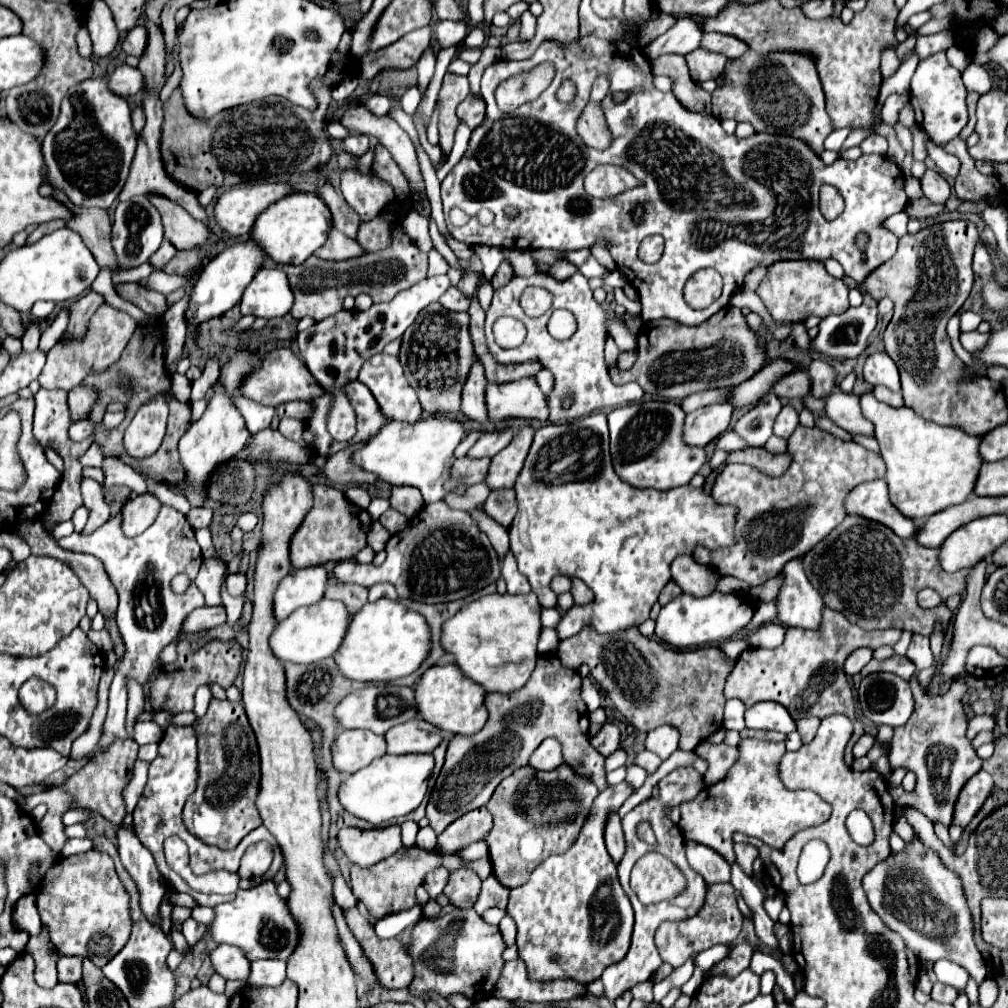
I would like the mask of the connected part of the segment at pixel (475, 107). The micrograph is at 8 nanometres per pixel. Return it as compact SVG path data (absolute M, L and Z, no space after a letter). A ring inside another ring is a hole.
M470 93L460 105L458 105L458 117L464 119L470 129L478 127L484 119L484 99L480 95L474 95Z

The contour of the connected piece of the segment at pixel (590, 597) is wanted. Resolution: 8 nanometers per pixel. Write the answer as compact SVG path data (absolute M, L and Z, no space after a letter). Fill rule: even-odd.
M572 579L572 591L570 593L572 593L576 605L586 605L586 603L594 601L594 593L580 579Z

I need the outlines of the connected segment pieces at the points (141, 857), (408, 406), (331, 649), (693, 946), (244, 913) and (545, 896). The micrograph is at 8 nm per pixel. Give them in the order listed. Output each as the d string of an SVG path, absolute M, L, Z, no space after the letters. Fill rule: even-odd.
M132 827L118 829L120 861L140 891L140 909L152 925L160 925L160 903L166 895L166 881L156 869L152 853L136 839Z
M386 353L374 355L374 357L368 359L368 363L364 363L364 367L360 369L358 381L364 383L364 385L372 391L372 395L374 395L374 399L376 399L382 415L384 415L388 421L416 423L416 421L422 419L422 405L420 405L420 401L418 401L416 391L414 391L412 385L406 381L398 357L392 357L392 355L386 355Z
M322 599L314 605L300 607L292 615L288 615L284 621L276 625L276 629L270 635L270 649L274 657L282 663L316 663L320 659L332 657L336 653L336 647L340 647L340 639L344 639L344 631L348 627L348 611L344 603Z
M718 883L716 887L708 887L708 897L704 909L694 915L692 919L680 921L680 923L662 923L656 931L656 947L660 951L660 957L670 963L672 967L680 967L686 959L698 955L700 951L716 945L716 943L732 943L734 937L742 929L742 913L736 905L734 887L730 883Z
M266 879L260 885L238 891L236 899L230 903L220 903L214 907L216 919L210 925L212 939L222 945L234 945L244 951L250 961L256 959L282 959L286 961L292 955L298 939L298 927L288 915L288 905L276 893L276 883Z
M626 783L612 785L612 787L606 787L604 791L600 791L598 797L594 799L590 815L586 817L584 827L582 827L574 847L568 853L548 857L534 869L534 873L530 875L530 879L524 885L510 889L506 913L516 923L518 957L526 963L530 981L574 979L578 983L588 985L590 981L600 979L602 971L608 965L618 963L628 953L632 925L634 925L634 911L632 911L632 905L630 905L624 889L620 887L620 881L616 875L616 863L612 861L612 857L608 855L606 845L604 845L606 821L612 813L618 813L620 805L628 799L628 795L632 795L632 789Z

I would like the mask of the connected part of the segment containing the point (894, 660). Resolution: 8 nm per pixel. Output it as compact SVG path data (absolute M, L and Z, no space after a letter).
M894 655L894 657L886 659L886 661L876 661L876 659L872 659L872 661L864 667L864 671L862 671L860 675L866 677L866 675L870 675L870 673L880 673L880 671L884 671L884 673L894 673L894 675L910 681L912 675L914 675L914 671L916 671L916 667L914 667L914 663L912 663L910 659L900 657L900 655Z

